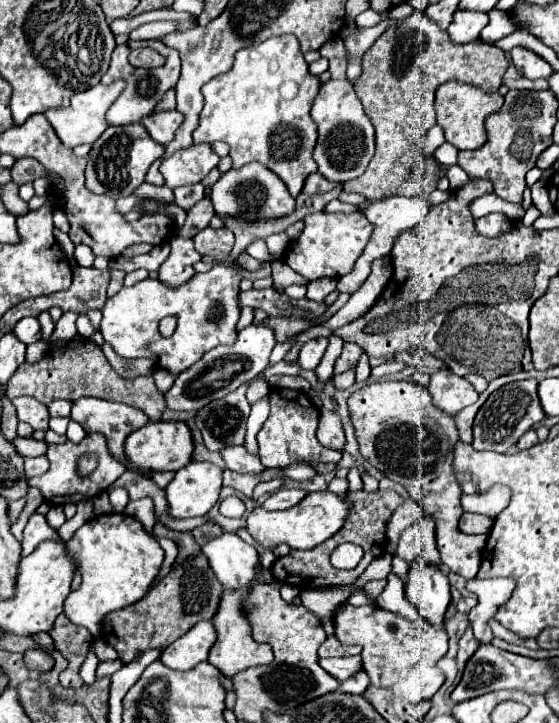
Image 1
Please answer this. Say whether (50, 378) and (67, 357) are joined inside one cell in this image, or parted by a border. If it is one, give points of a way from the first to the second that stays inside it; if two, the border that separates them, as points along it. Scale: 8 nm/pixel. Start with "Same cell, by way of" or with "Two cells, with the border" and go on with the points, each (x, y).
Same cell, by way of (59, 372)

